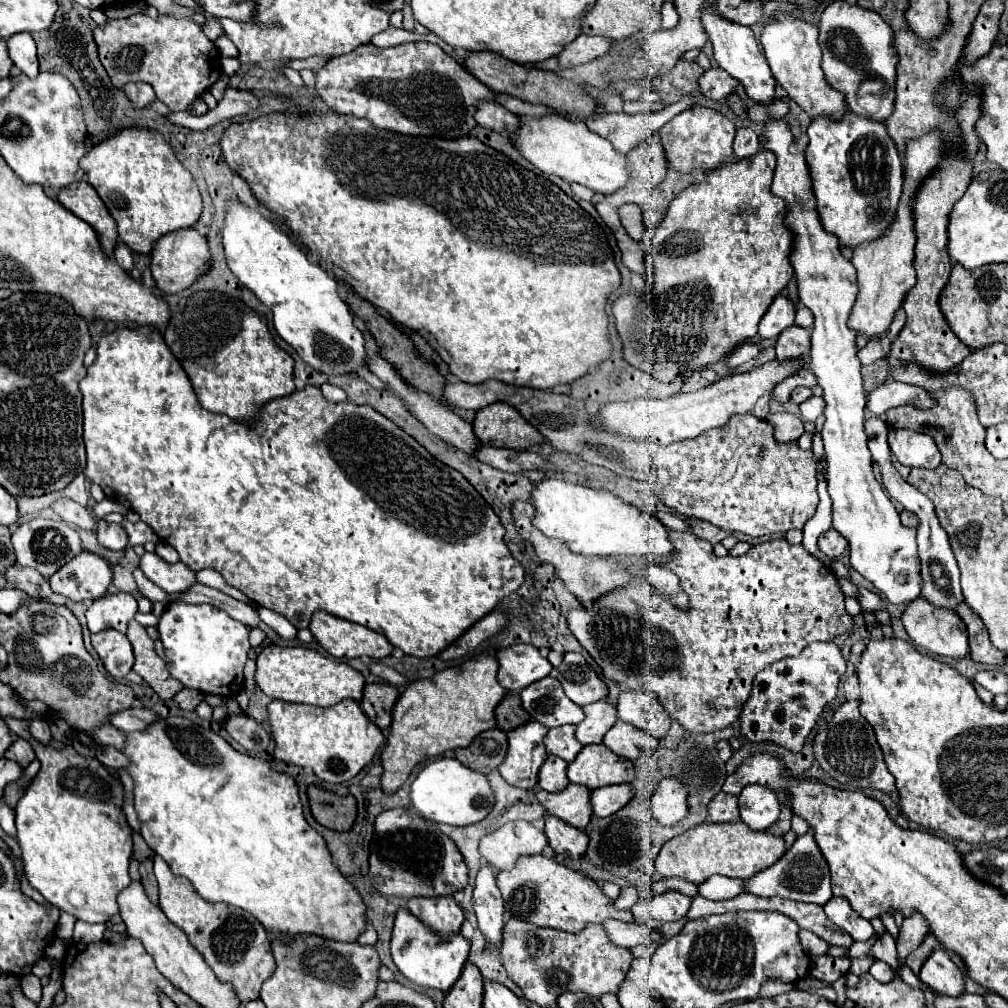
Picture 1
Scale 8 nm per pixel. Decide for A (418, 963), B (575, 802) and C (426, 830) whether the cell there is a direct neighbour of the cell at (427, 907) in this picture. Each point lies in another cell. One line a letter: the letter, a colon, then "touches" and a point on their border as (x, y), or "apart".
A: touches (426, 924)
B: apart
C: touches (428, 896)

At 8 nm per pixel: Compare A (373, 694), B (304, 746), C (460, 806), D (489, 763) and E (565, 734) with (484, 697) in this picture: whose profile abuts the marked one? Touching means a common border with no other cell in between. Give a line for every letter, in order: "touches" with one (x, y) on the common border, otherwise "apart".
A: touches (393, 707)
B: touches (381, 747)
C: touches (436, 758)
D: touches (475, 737)
E: apart

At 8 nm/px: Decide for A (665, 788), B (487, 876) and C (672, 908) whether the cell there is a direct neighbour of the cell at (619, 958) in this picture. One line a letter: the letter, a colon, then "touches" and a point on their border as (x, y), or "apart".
A: apart
B: touches (502, 936)
C: apart

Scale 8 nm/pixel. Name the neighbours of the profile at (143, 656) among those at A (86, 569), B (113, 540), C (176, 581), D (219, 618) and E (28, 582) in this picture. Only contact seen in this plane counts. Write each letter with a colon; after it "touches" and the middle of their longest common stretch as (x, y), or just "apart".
A: apart
B: apart
C: apart
D: touches (173, 675)
E: apart

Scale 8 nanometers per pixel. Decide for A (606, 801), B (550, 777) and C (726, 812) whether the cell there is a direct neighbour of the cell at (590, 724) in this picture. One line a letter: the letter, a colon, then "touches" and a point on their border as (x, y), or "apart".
A: apart
B: apart
C: apart

